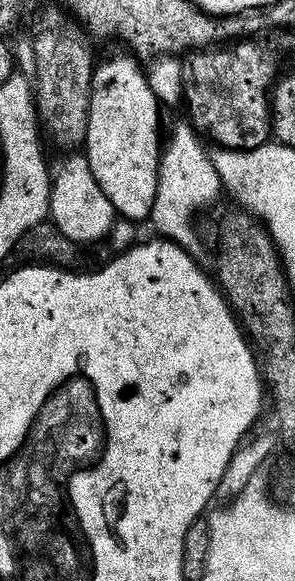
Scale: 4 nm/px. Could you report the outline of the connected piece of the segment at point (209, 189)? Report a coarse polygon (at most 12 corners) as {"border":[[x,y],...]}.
{"border":[[185,119],[160,148],[148,217],[191,254],[197,208],[224,188],[211,153]]}

